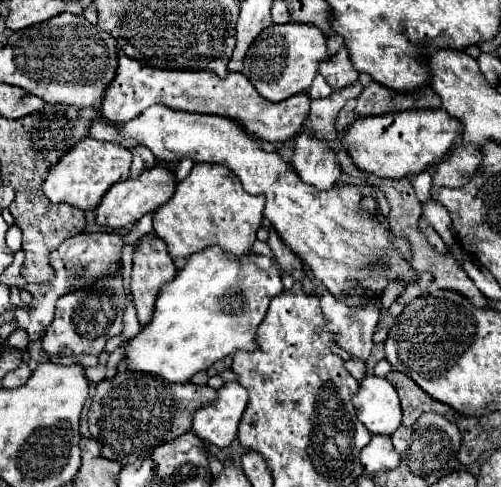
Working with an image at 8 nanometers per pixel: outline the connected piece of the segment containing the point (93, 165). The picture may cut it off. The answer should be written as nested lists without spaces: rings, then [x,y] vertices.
[[[84,137],[78,141],[72,149],[68,149],[52,169],[48,169],[46,181],[42,185],[44,195],[50,201],[56,203],[70,203],[78,209],[94,209],[102,195],[120,179],[128,179],[130,175],[130,163],[132,163],[132,153],[130,149],[118,145],[118,143],[108,143],[108,141],[96,141],[90,137]]]

